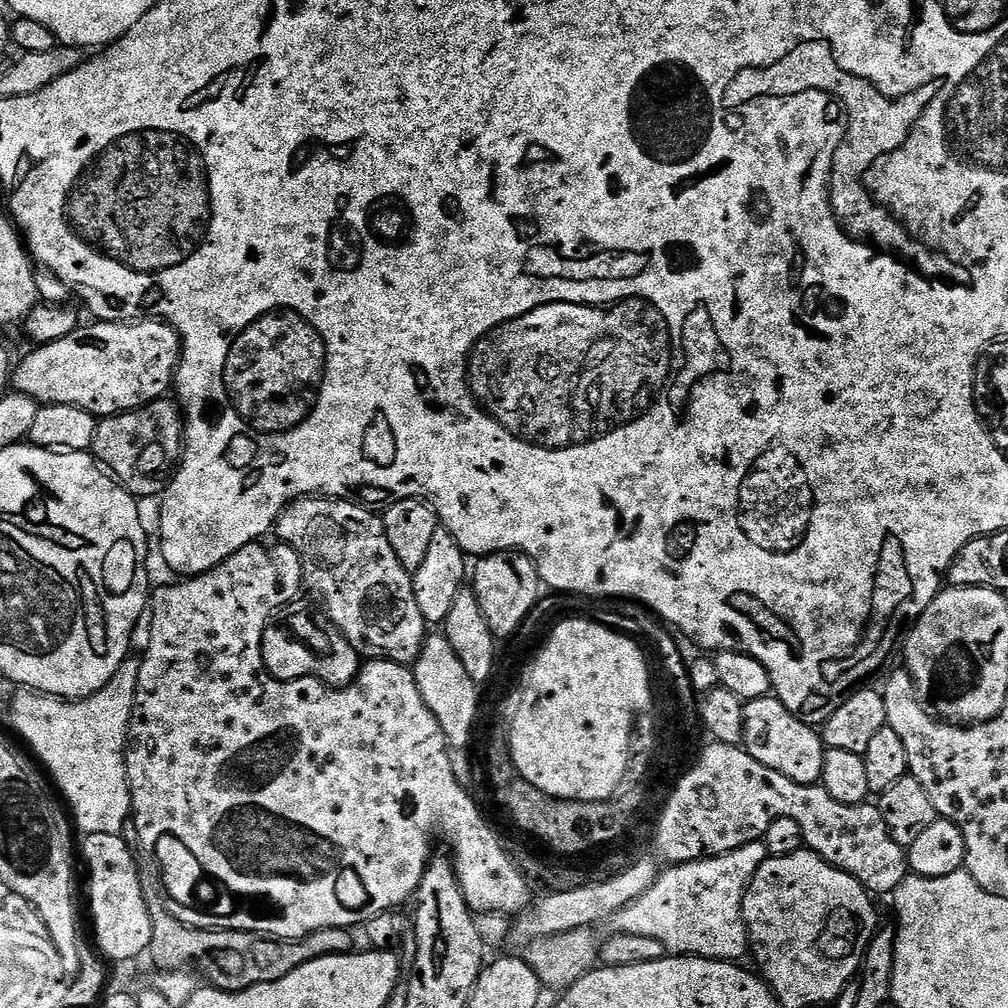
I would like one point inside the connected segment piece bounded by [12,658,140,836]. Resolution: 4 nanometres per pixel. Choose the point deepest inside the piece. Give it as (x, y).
(83, 743)

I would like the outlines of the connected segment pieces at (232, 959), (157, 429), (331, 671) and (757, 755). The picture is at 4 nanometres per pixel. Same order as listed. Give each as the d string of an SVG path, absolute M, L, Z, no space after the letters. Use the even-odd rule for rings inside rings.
M152 895L147 897L148 913L152 923L152 937L148 952L150 957L152 956L153 962L160 967L160 970L171 972L192 970L192 967L197 964L212 979L209 981L224 992L241 992L266 982L278 982L278 978L286 978L286 974L298 970L298 966L302 966L306 962L317 960L320 956L338 956L353 951L354 948L353 933L346 928L322 928L317 932L307 932L305 936L297 940L281 940L263 932L239 932L229 928L198 928L185 924L179 915L171 916L164 909L165 901L161 900Z
M161 398L145 408L103 417L96 425L90 451L133 496L159 497L182 459L184 421L179 403L172 398Z
M292 600L269 616L260 647L264 668L280 681L294 681L313 676L328 687L346 688L356 680L361 670L361 653L334 626L327 613L318 610L306 600Z
M775 695L745 703L742 744L755 760L762 762L762 766L770 766L770 770L778 770L778 774L786 774L786 778L799 784L820 784L826 751L821 733L805 720L790 714Z

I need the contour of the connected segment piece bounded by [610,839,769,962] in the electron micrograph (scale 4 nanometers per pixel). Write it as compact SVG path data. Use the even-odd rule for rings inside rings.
M763 839L755 840L750 842L746 846L742 846L738 850L733 852L727 852L721 856L711 856L705 860L695 860L689 864L673 864L671 866L665 867L657 875L654 886L650 886L650 890L646 890L646 894L642 894L634 902L630 902L626 906L622 906L622 910L615 912L610 918L610 924L613 924L613 929L616 932L625 932L626 934L642 934L642 938L655 938L657 942L662 942L662 946L669 953L678 956L700 956L704 960L726 960L729 962L740 962L743 961L743 956L747 957L750 952L750 945L748 943L748 930L747 926L744 924L743 918L743 896L747 892L748 884L754 878L754 874L763 866L764 861L769 857L766 846L764 845Z

